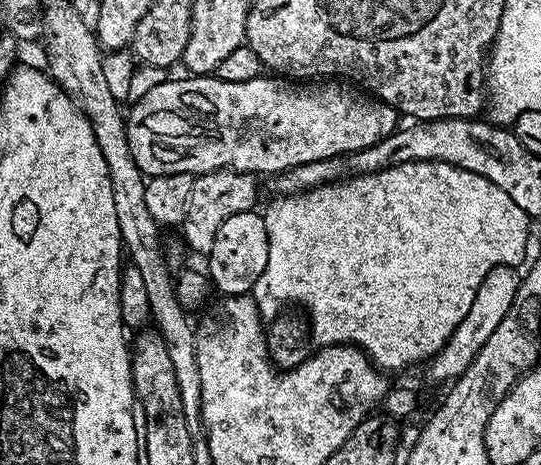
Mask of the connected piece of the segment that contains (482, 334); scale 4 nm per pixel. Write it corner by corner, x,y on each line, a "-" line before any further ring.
500,264
487,274
487,278
483,278
483,282
479,282
479,290
475,290
475,302
471,302
471,310
467,310
467,314
463,314
463,322
459,322
459,326
451,334
449,343
440,348
428,361
427,367
429,367
431,379
452,382
465,373
467,366
471,366
475,354
479,354
479,350
485,345
487,338
491,338
491,334
495,334
495,326
499,326
499,322
503,322
503,318
507,318
507,314
515,302
515,294
522,282
522,277
519,272
517,276
517,271
516,267

